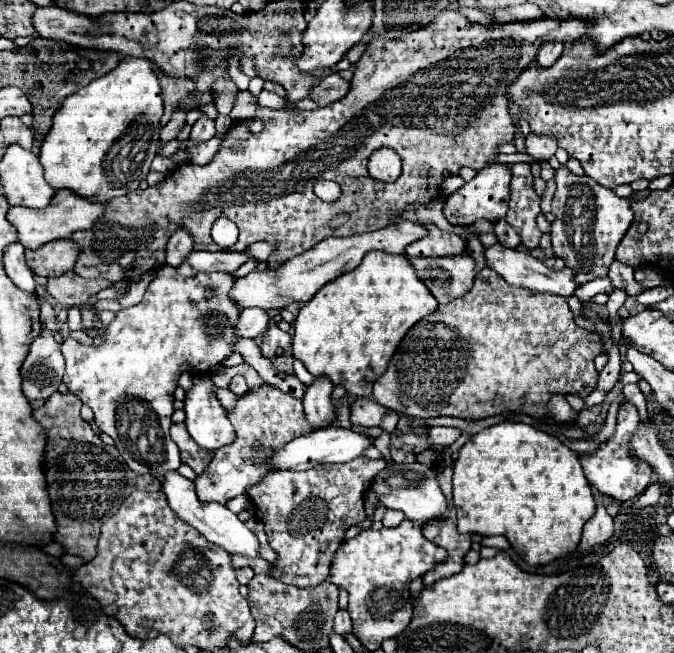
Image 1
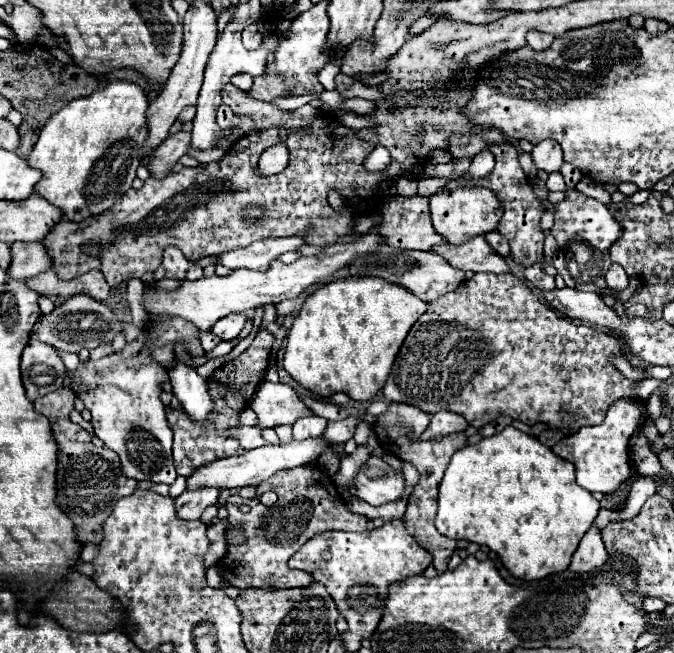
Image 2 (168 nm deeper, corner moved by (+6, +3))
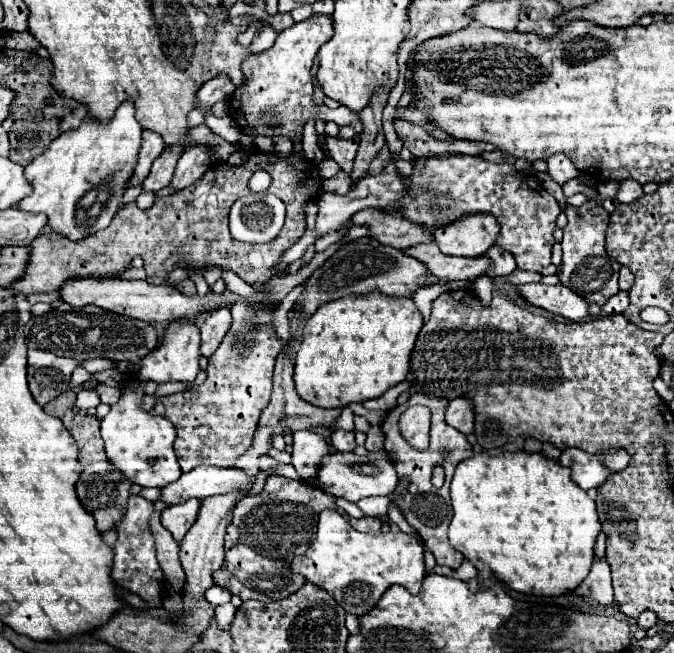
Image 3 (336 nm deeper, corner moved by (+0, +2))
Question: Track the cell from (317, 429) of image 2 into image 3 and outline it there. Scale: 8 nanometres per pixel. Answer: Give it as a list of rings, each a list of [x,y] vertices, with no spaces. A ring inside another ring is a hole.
[[[302,429],[292,435],[294,445],[292,445],[292,465],[298,471],[298,475],[304,481],[310,481],[318,477],[320,461],[322,457],[328,455],[328,443],[322,435]]]

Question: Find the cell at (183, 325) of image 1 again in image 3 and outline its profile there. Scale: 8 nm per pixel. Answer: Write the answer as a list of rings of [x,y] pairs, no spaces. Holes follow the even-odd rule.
[[[136,375],[128,377],[122,385],[122,395],[116,405],[110,407],[110,413],[102,419],[100,431],[104,439],[106,457],[120,469],[132,483],[138,483],[142,487],[166,487],[180,479],[182,469],[178,465],[176,453],[174,453],[174,439],[176,429],[174,425],[158,415],[152,415],[142,407],[144,401],[144,385],[146,381],[140,381]]]

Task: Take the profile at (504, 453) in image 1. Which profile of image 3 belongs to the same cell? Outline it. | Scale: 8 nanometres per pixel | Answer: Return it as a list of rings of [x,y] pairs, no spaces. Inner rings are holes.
[[[524,449],[498,455],[482,451],[458,463],[450,493],[454,511],[448,527],[450,545],[474,563],[482,580],[496,577],[514,591],[552,597],[576,589],[590,571],[594,543],[600,533],[596,503],[572,481],[570,469],[562,467],[556,459]]]

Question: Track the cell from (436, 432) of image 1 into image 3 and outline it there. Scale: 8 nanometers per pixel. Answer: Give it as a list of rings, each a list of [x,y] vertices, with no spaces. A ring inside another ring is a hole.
[[[454,399],[446,407],[446,423],[464,435],[474,433],[474,411],[468,399]]]

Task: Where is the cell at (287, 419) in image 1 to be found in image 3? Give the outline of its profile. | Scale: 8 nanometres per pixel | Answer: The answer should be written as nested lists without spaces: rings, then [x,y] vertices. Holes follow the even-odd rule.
[[[188,499],[186,503],[170,505],[162,511],[162,525],[172,533],[172,537],[178,543],[194,525],[198,511],[200,511],[200,505],[202,505],[202,499]]]

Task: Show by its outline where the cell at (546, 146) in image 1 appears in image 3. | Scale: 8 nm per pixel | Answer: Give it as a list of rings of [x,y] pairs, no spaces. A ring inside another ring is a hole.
[[[554,153],[550,155],[550,159],[546,159],[548,163],[548,175],[556,181],[556,183],[566,183],[568,179],[574,179],[578,175],[578,169],[574,167],[574,163],[570,161],[570,157],[566,157],[564,153]]]

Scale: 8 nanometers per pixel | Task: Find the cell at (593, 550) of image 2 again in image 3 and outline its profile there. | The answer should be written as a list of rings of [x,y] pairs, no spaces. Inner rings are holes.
[[[594,557],[592,569],[588,577],[576,587],[578,595],[592,597],[594,601],[602,605],[614,603],[614,593],[612,593],[612,579],[610,579],[610,565],[606,557]]]

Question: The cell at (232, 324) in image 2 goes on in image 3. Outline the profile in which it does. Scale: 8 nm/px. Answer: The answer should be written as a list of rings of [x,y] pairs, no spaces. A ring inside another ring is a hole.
[[[228,307],[214,309],[196,319],[196,325],[202,333],[200,353],[204,357],[210,357],[218,349],[218,345],[222,343],[222,337],[226,337],[226,333],[230,331],[230,321],[232,321],[232,315]]]

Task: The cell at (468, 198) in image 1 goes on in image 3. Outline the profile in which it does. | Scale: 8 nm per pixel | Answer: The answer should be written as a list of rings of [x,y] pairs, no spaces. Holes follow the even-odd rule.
[[[470,213],[470,217],[460,217],[458,221],[452,221],[450,225],[438,227],[434,231],[434,241],[438,243],[440,251],[446,255],[458,255],[458,257],[480,257],[488,251],[490,245],[498,239],[498,221],[490,217],[490,213]]]

